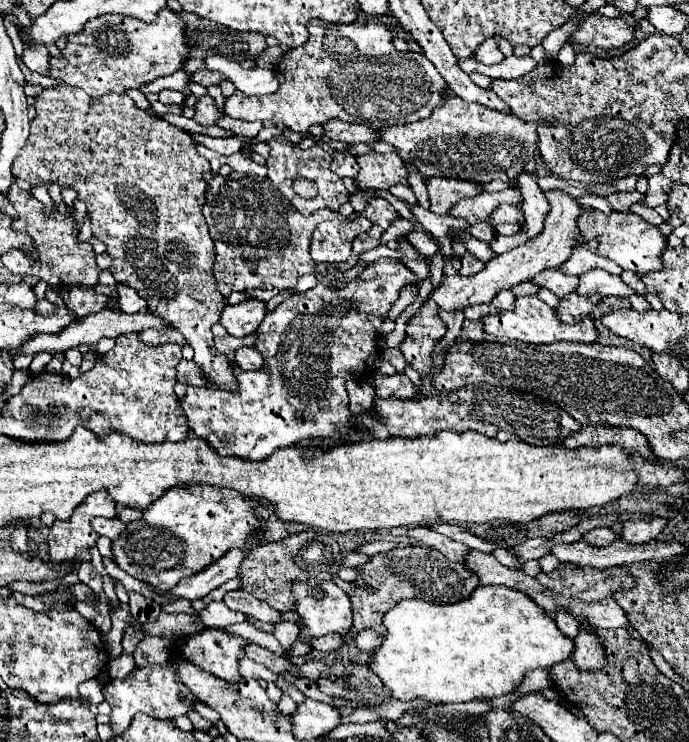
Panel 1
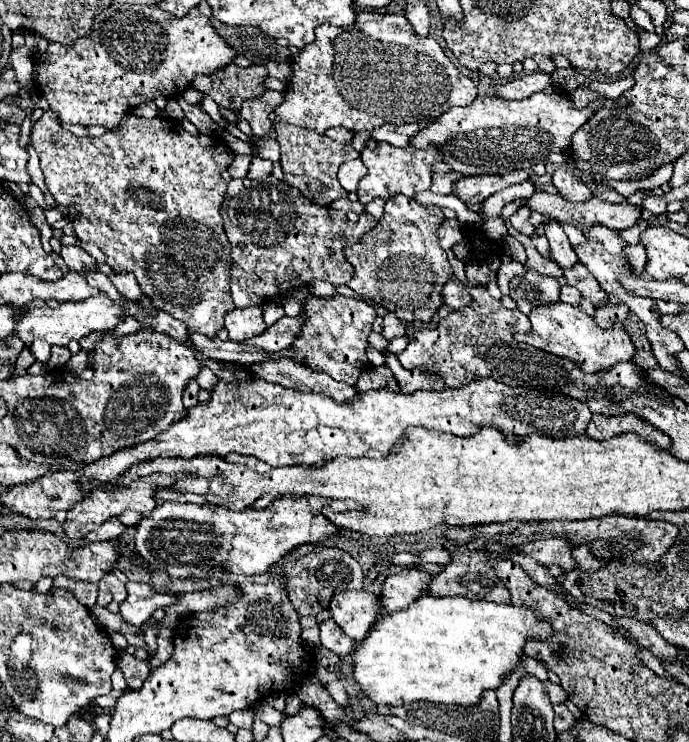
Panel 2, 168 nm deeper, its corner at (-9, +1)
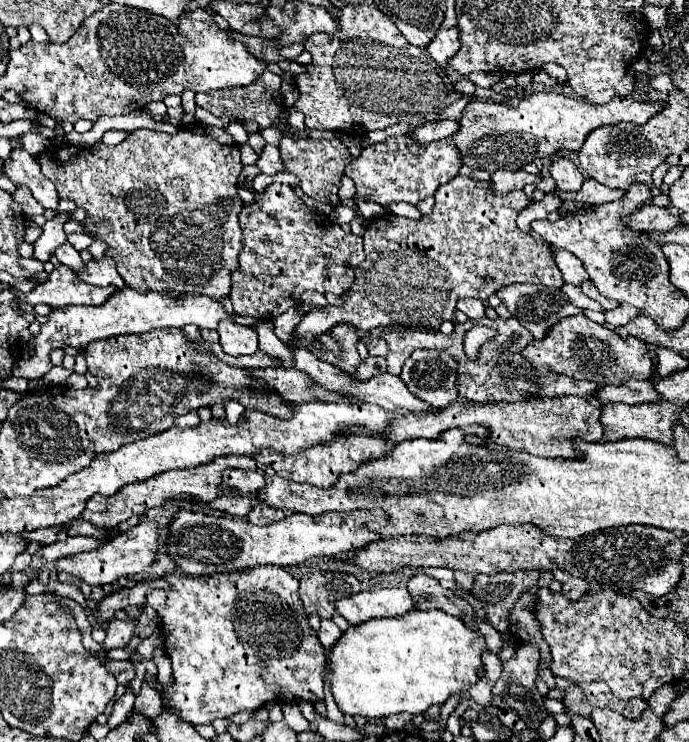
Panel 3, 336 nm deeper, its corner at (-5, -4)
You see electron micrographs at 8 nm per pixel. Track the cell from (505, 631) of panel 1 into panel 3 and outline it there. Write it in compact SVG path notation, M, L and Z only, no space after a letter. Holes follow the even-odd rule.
M412 610L400 618L370 620L356 628L348 628L330 652L332 664L332 694L338 708L350 716L364 716L368 720L386 718L390 714L426 712L432 704L444 704L452 694L462 694L482 678L482 654L488 644L482 632L468 628L460 618L444 610Z

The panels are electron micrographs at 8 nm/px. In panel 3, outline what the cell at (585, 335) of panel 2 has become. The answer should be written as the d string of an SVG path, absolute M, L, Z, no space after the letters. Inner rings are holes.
M572 316L562 318L548 330L544 340L532 340L524 350L522 356L536 366L542 372L558 372L564 376L570 376L574 380L592 380L598 384L624 384L632 378L644 380L652 374L652 360L644 344L634 338L622 338L616 332L584 318L584 316Z

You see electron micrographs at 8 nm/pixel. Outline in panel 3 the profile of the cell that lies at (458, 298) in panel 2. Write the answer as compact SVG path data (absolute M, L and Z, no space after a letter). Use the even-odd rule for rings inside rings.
M462 298L458 304L458 310L462 310L470 320L480 320L484 316L484 304L476 298Z

